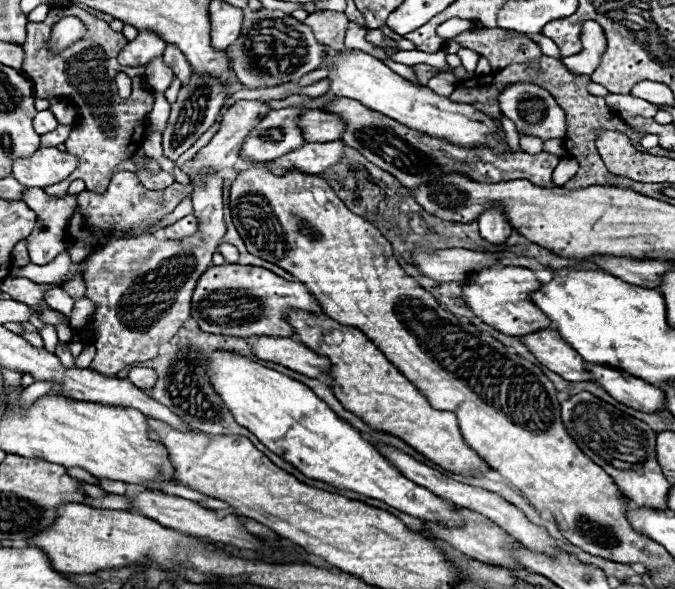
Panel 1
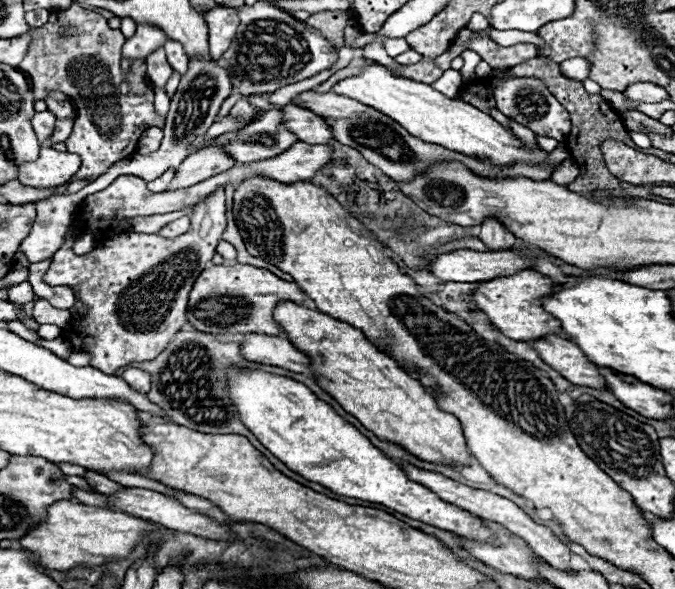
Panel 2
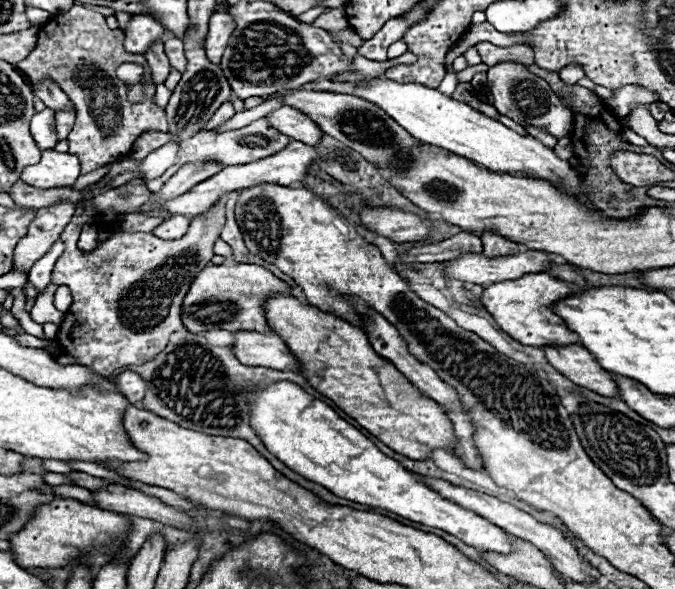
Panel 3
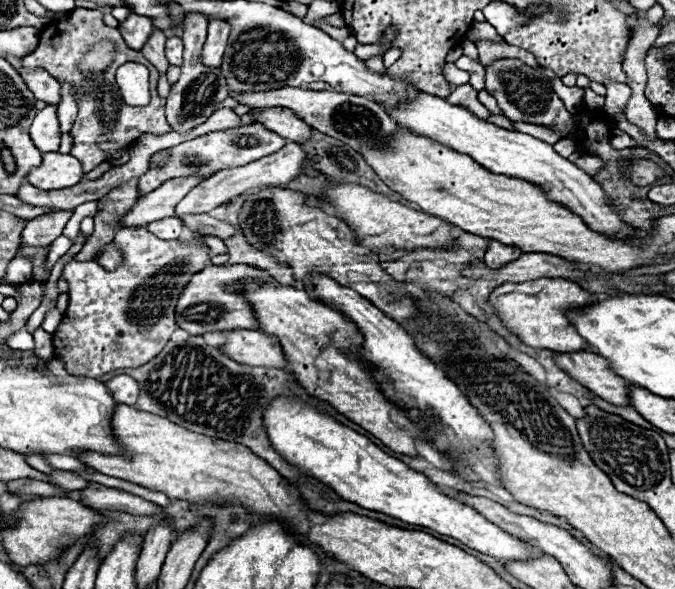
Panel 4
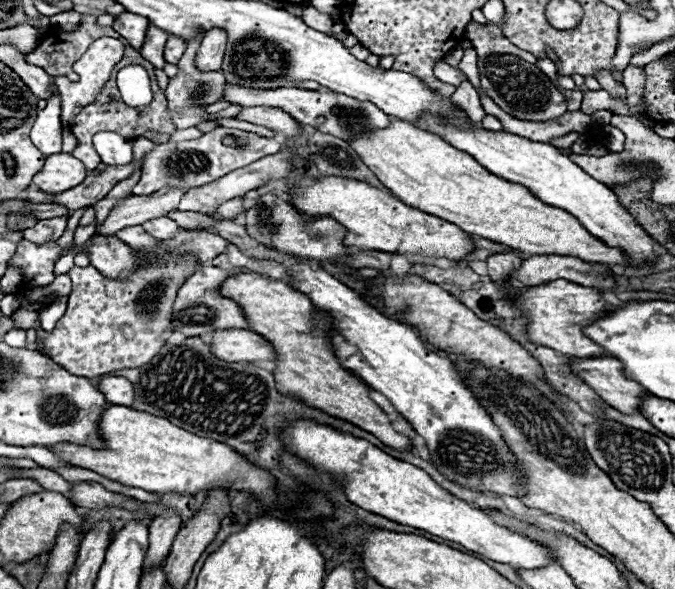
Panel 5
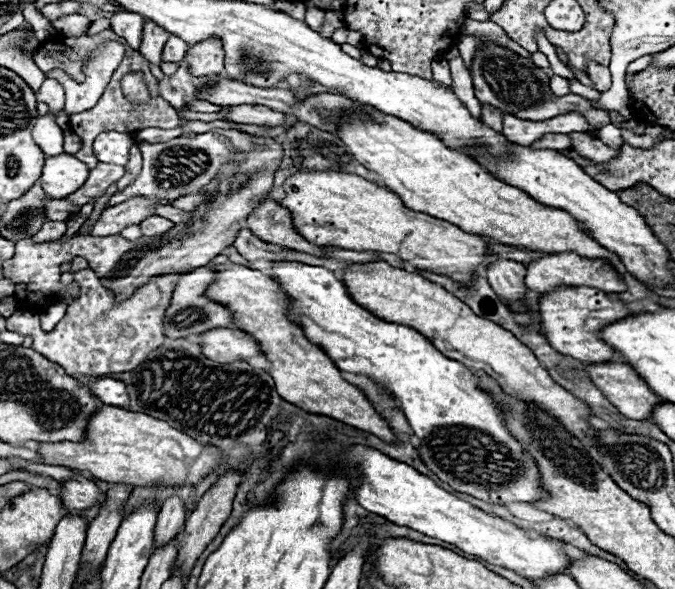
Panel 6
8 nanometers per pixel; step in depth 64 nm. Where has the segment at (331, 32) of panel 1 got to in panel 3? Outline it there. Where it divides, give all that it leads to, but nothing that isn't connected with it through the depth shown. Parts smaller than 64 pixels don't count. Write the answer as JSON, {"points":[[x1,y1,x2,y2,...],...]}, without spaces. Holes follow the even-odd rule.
{"points":[[327,10,320,18,314,20,314,26,322,26,328,32,340,32,350,27,344,10]]}

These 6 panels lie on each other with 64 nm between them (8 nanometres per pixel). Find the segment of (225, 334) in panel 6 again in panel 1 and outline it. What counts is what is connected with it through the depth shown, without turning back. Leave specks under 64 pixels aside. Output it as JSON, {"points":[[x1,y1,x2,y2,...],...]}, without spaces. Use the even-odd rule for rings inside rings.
{"points":[[254,336,250,340,250,346,256,358,266,362,276,362,310,378,320,378,328,370,328,360,324,356,318,356,316,352,298,344,292,338]]}

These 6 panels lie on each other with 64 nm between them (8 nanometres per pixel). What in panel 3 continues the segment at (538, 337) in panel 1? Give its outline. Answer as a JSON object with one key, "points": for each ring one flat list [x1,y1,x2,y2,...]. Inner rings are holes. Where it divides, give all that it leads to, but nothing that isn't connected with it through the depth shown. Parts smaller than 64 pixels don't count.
{"points":[[574,344,574,346,562,346,562,348,544,348,548,362,566,374,574,384,584,386,600,396,606,398,618,398,618,384,614,382,612,374,606,374,602,366,598,366,598,360,586,352,586,348]]}

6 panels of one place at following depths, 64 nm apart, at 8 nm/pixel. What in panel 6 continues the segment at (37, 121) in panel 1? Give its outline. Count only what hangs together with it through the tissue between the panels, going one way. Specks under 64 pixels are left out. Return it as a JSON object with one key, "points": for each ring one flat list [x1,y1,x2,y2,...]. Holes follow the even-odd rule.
{"points":[[46,78,46,82,36,92,36,100,46,102,50,106,50,110,62,110,64,100,62,100,62,86,58,86,58,80],[52,114,38,118,32,136,46,156,58,156,64,152,64,134,62,128,54,122]]}

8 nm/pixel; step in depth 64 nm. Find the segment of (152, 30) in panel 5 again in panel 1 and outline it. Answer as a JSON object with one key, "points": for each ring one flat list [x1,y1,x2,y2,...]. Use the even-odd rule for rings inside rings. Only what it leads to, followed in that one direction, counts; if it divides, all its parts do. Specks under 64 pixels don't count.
{"points":[[158,56,146,64,146,84,154,92,166,92,172,78,174,78,174,72,164,64,162,56]]}

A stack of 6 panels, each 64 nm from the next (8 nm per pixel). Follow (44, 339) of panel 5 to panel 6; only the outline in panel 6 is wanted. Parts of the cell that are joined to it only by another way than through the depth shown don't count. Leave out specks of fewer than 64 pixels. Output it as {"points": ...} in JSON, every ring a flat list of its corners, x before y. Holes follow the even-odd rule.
{"points":[[86,268,74,274,74,282,80,286,80,296,68,306,66,316,52,332,44,334,40,330,38,314,30,314,26,310,16,310,10,318,6,318,6,330,18,332,20,336,32,336,32,348,50,362,62,366,70,376,106,376,128,372,134,370,134,366,140,366,150,350,156,350,166,340,162,334,162,314,166,312,178,276,180,274,166,274,152,278,146,286,138,288,132,298,116,304,114,294,104,290,94,270]]}

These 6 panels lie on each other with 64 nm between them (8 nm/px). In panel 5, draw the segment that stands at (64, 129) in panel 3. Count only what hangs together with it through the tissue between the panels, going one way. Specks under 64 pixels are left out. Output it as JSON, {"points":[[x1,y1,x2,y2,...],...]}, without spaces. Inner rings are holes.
{"points":[[98,38,90,50,86,50,86,54,78,60,78,74,80,74,80,80,78,82,72,82,68,80,66,76,52,76,52,80,56,82,58,90,60,90,60,96,62,96,62,126,70,126,72,118,88,104,96,102,96,96,100,94,102,86,108,82,114,66,120,62,120,58,124,56,124,44,116,38]]}

